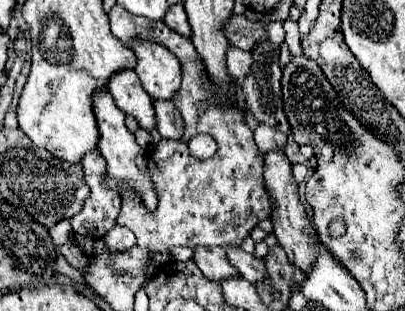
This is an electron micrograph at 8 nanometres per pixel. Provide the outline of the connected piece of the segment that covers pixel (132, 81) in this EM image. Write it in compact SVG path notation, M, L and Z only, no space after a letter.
M119 71L113 75L109 83L109 93L113 95L115 103L121 111L135 117L141 129L153 131L155 129L155 111L153 111L153 99L143 91L143 85L139 83L139 77L135 71Z

